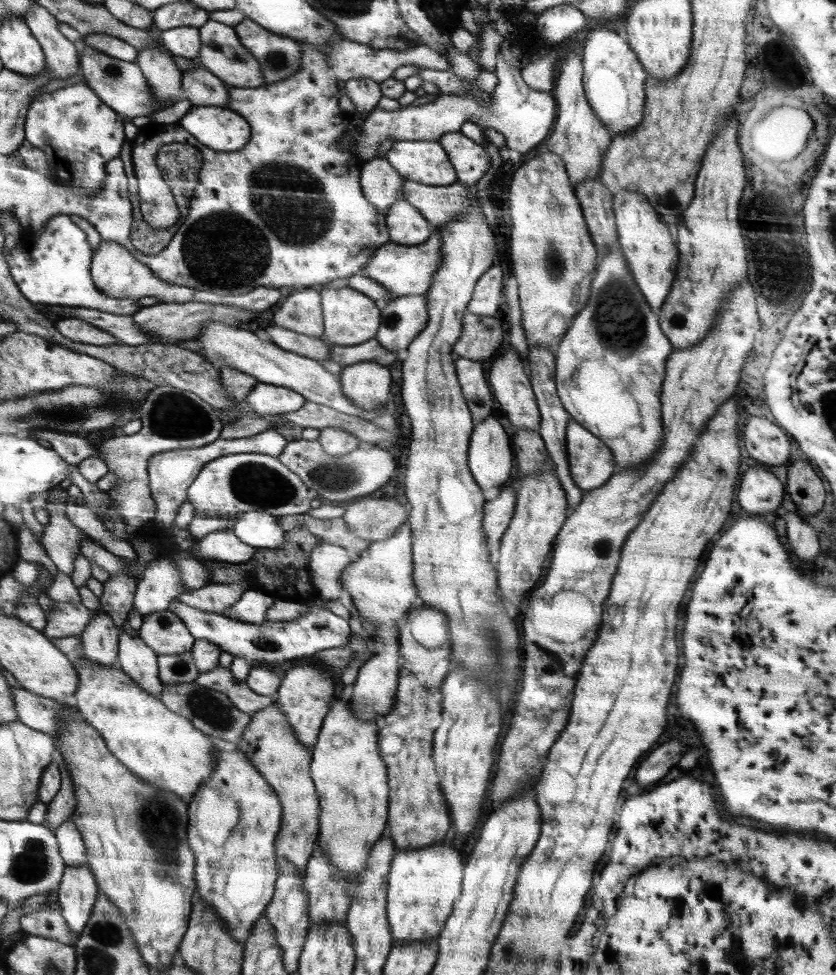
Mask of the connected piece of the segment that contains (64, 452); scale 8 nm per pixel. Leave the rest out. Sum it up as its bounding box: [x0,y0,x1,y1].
[25,430,99,465]

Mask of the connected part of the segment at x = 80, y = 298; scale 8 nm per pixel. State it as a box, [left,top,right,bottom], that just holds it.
[4,214,141,316]

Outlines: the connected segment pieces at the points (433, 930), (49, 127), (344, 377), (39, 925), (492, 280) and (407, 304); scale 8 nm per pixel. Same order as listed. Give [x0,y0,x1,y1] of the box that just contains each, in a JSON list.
[[387,843,463,942],[26,83,126,196],[339,361,391,408],[19,902,78,946],[467,262,503,316],[375,294,428,355]]

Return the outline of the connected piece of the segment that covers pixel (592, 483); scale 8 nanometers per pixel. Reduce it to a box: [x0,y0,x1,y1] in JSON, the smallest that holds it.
[565,420,616,492]

